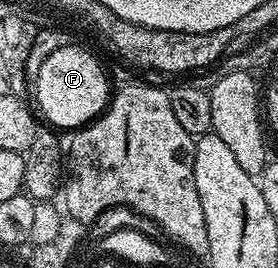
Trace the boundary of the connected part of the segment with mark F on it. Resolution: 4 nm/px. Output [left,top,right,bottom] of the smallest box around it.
[32,45,112,129]

